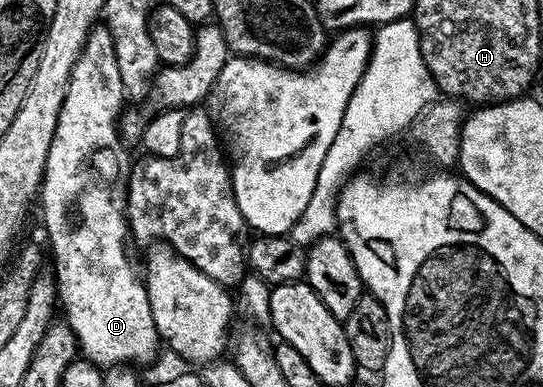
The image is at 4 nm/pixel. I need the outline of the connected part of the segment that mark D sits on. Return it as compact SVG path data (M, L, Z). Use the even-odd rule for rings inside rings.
M96 26L91 29L87 36L85 46L73 66L73 74L69 78L69 86L65 90L65 102L61 106L61 114L57 118L57 130L53 142L49 146L49 158L47 168L43 171L43 182L41 185L41 200L43 196L43 224L47 227L47 236L51 239L51 252L55 255L55 269L53 275L57 285L57 300L61 305L61 312L65 315L65 322L73 330L77 341L77 348L86 359L93 364L100 366L140 366L147 364L161 349L161 341L157 334L157 326L153 322L153 310L149 306L149 294L147 293L146 283L135 273L135 268L131 265L131 260L127 257L127 240L129 241L129 229L127 226L127 180L131 177L132 157L127 157L128 145L122 136L119 135L120 115L124 111L125 93L121 74L117 70L117 58L113 50L113 38L105 26ZM75 204L75 212L79 215L79 221L72 226L67 221L67 215L71 212L71 207Z

